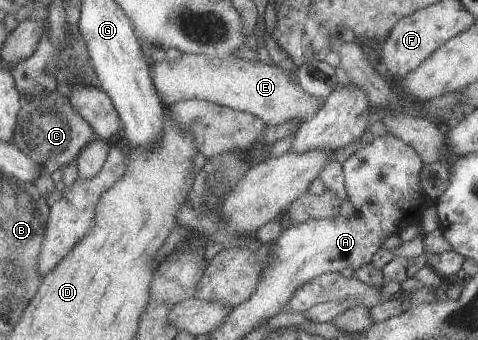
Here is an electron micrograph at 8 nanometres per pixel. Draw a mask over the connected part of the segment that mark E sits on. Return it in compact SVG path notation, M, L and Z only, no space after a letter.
M182 53L174 60L149 60L149 76L160 103L170 105L178 100L199 99L236 111L248 112L260 118L267 126L288 120L309 119L318 111L323 100L314 98L298 86L294 73L283 71L275 65L268 66L257 59L246 61L237 58L213 58L205 55Z

